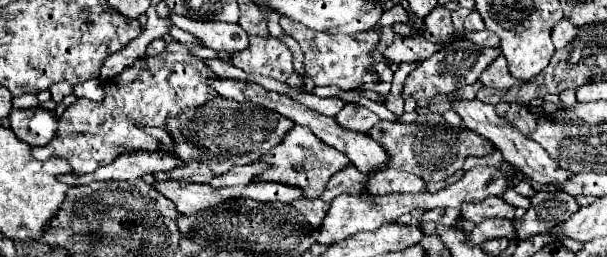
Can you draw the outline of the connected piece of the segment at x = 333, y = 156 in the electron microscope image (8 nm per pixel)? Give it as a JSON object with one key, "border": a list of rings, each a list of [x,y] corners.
{"border":[[[294,126],[294,130],[290,130],[290,134],[286,134],[286,138],[274,150],[270,150],[270,154],[266,154],[264,162],[270,162],[274,170],[270,170],[270,174],[262,174],[262,178],[258,180],[272,180],[288,186],[302,186],[302,190],[306,190],[306,198],[310,200],[322,194],[328,180],[336,172],[350,166],[350,160],[344,154],[340,154],[332,146],[326,146],[322,140],[318,140],[314,134],[310,134],[310,130],[302,126]]]}

